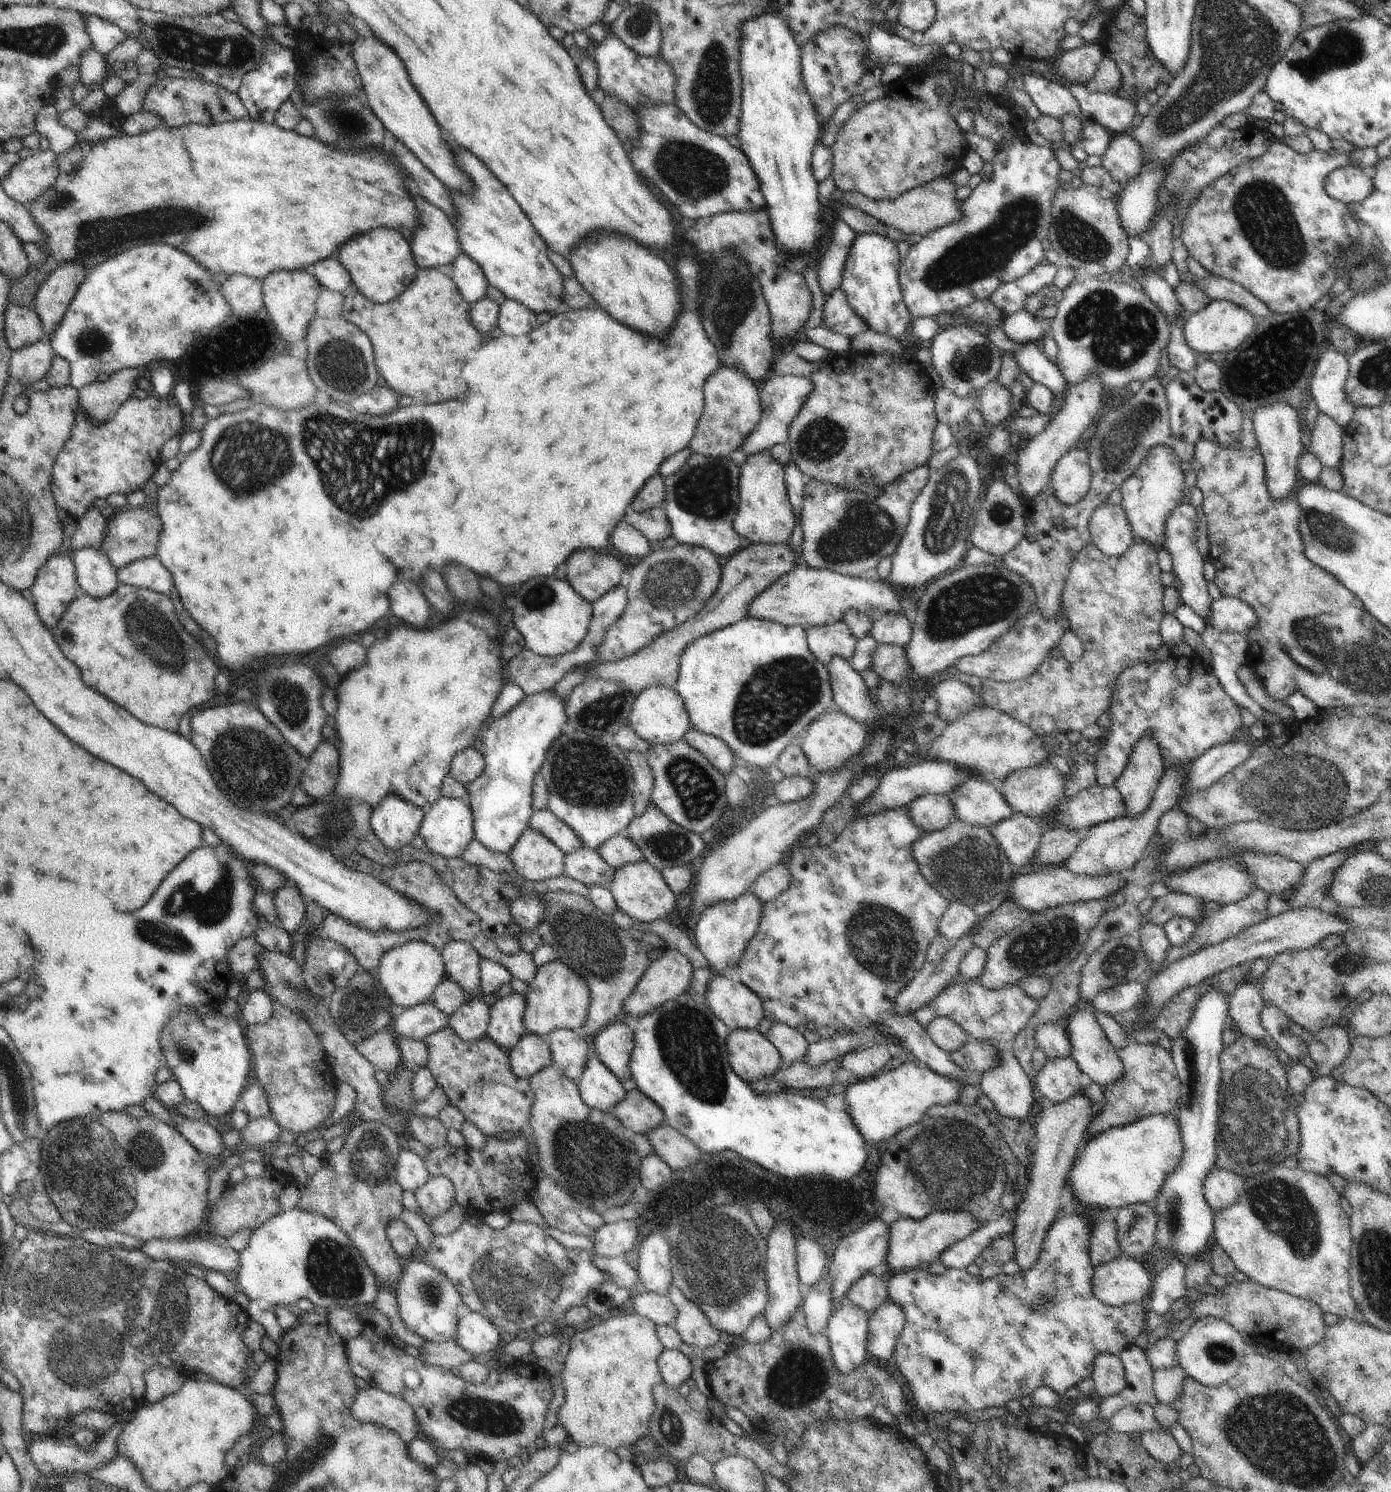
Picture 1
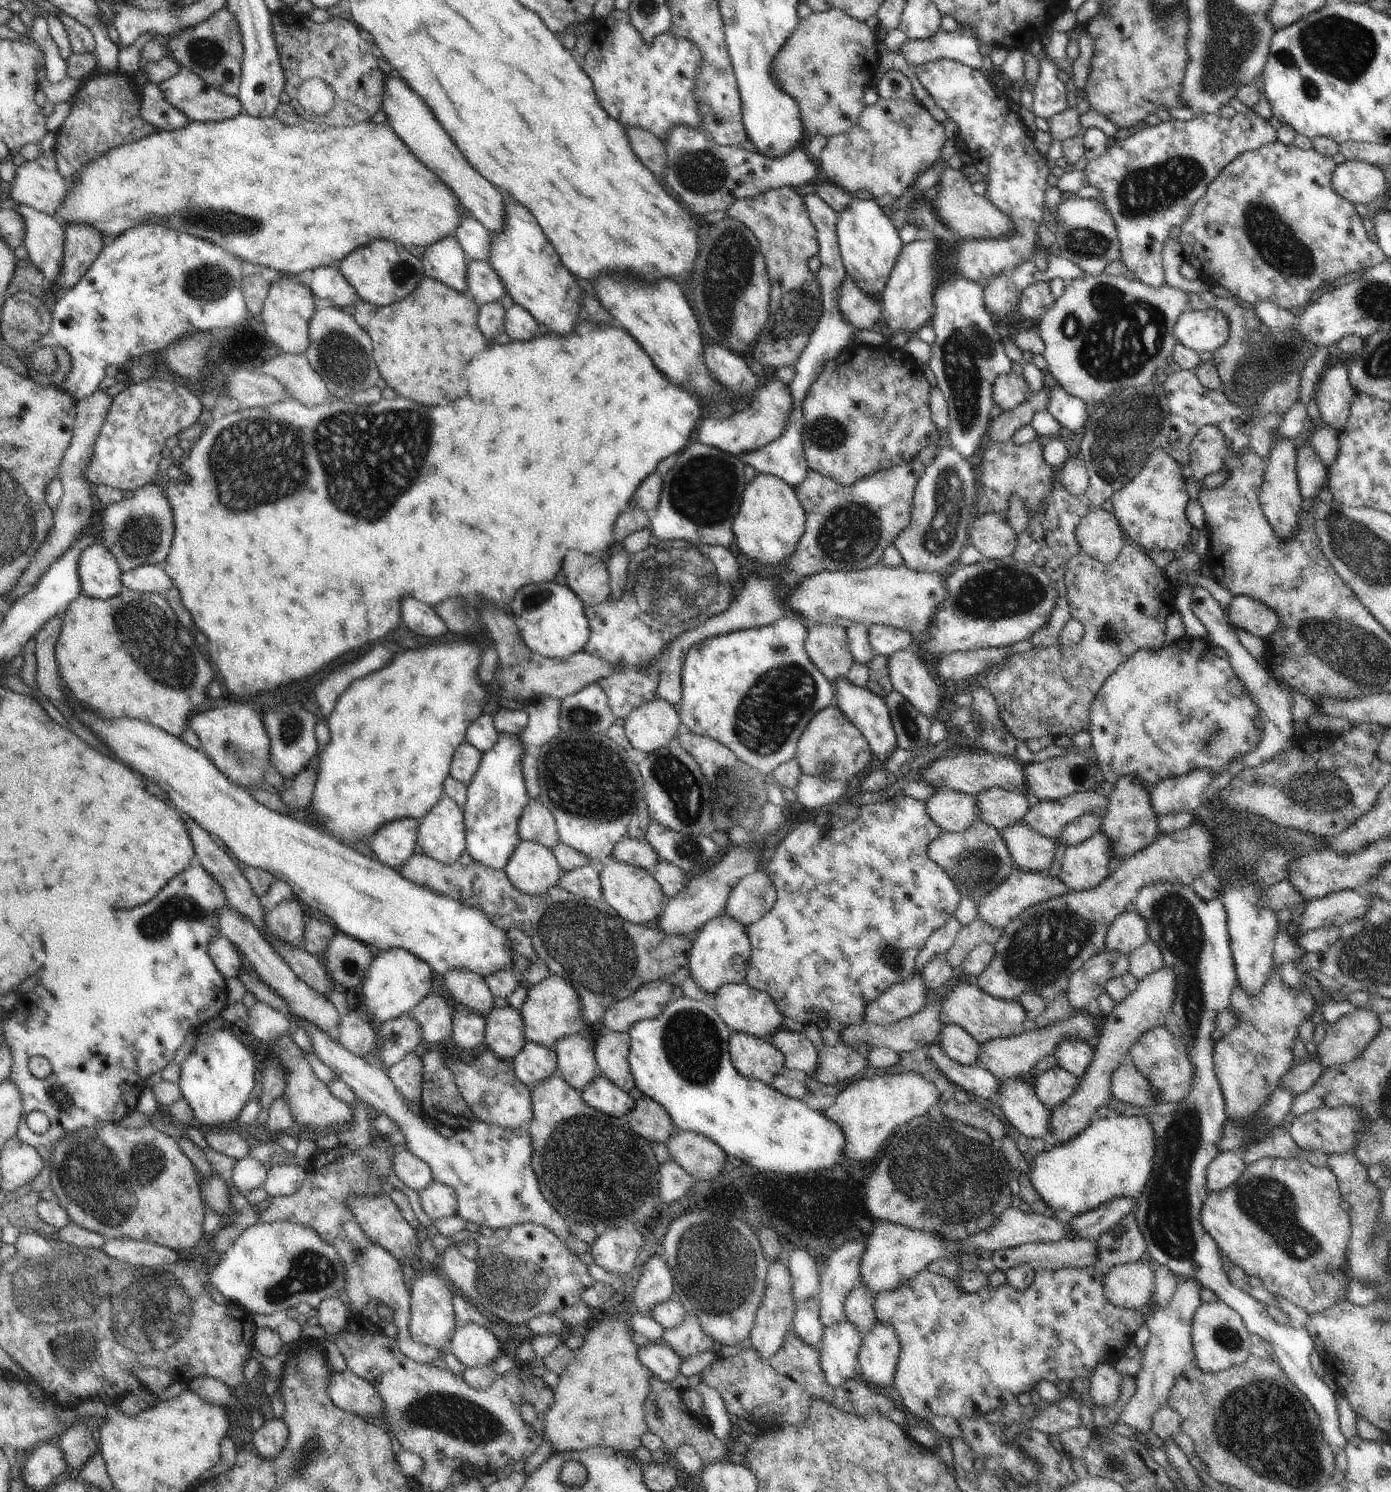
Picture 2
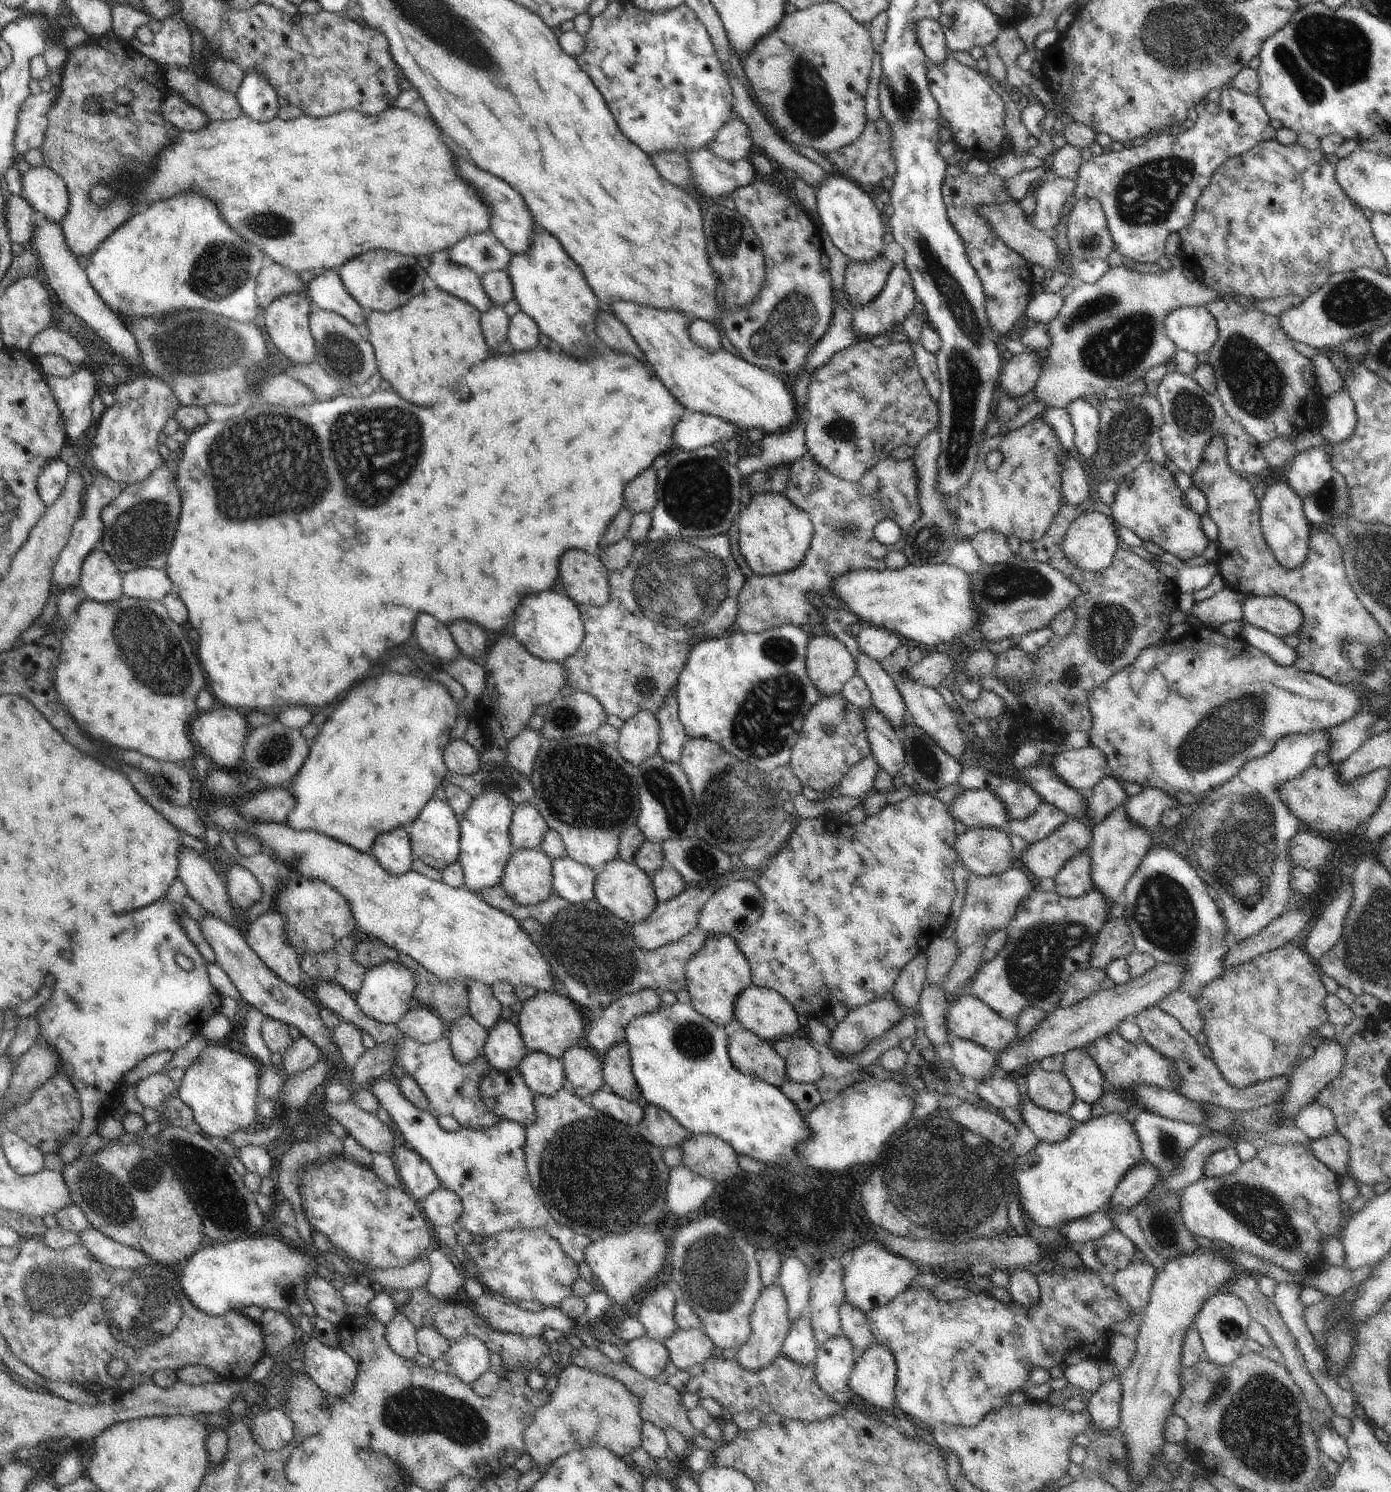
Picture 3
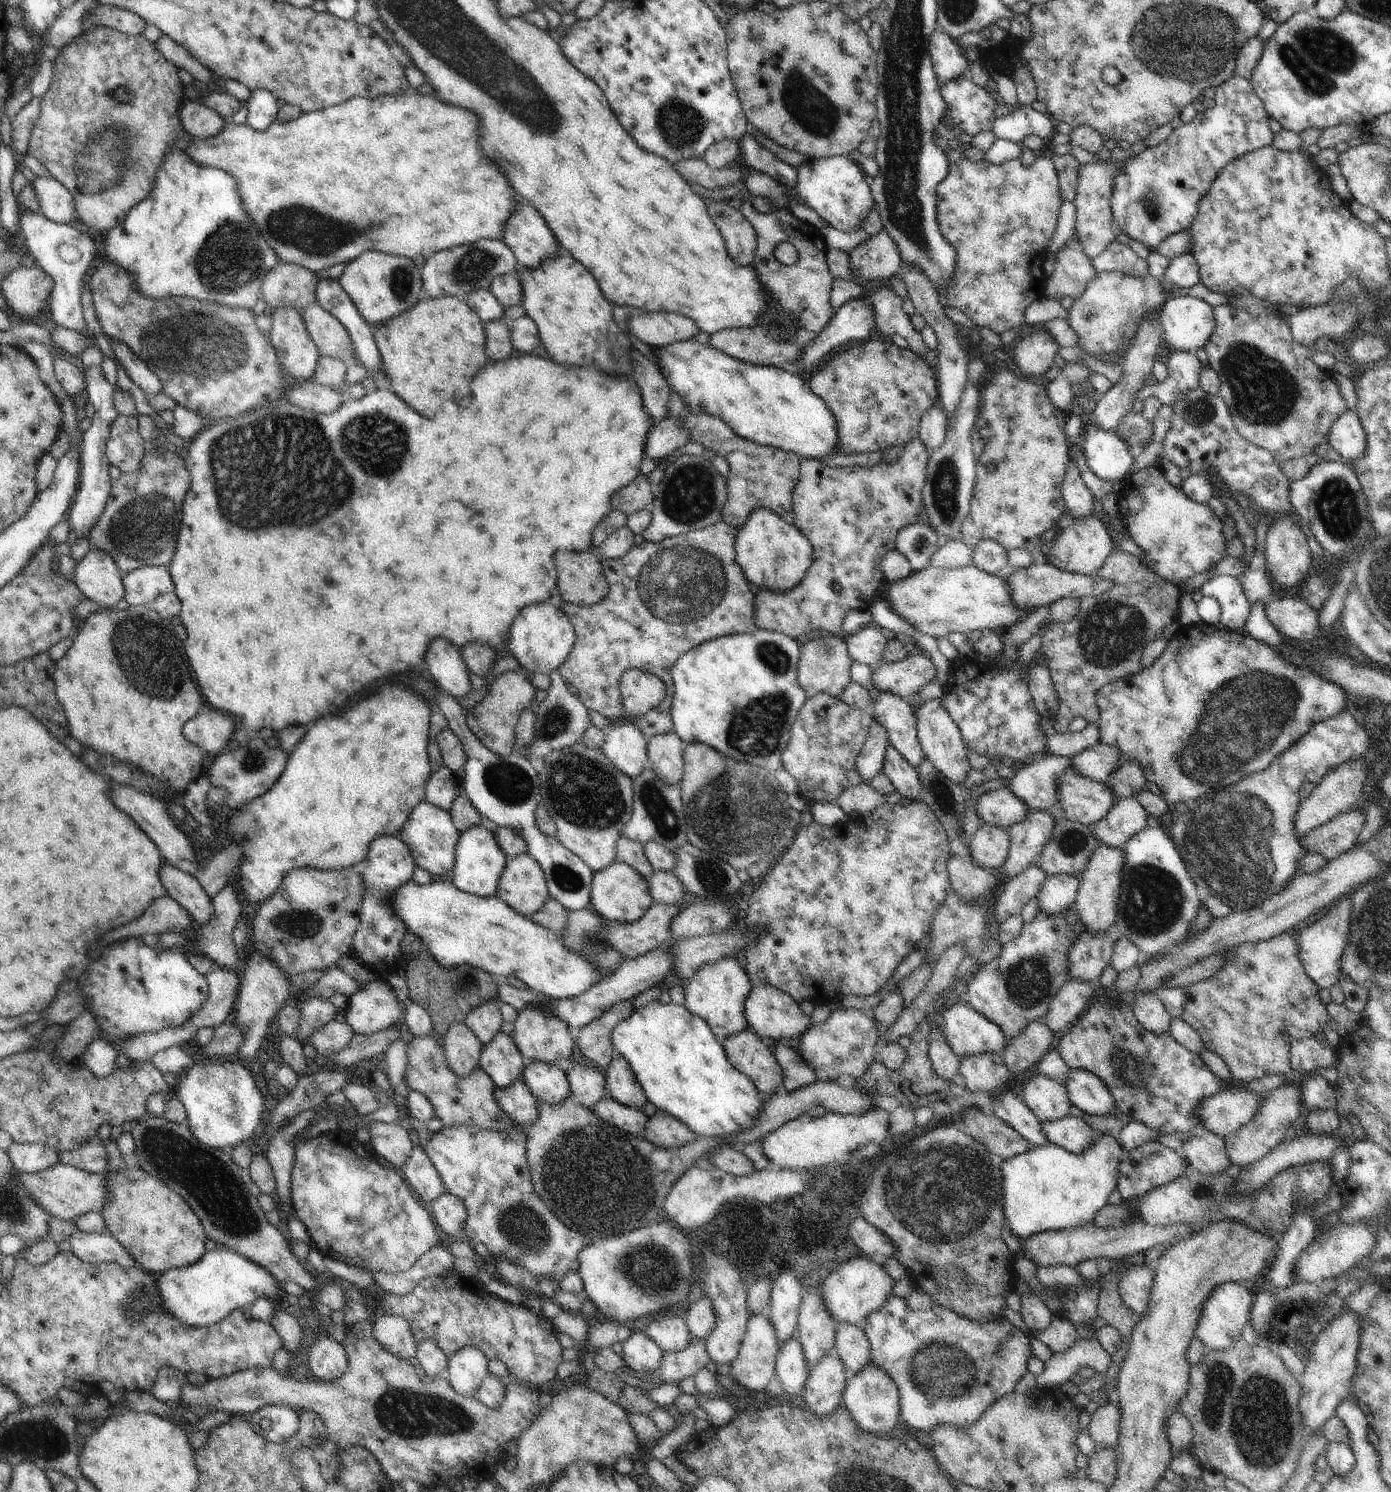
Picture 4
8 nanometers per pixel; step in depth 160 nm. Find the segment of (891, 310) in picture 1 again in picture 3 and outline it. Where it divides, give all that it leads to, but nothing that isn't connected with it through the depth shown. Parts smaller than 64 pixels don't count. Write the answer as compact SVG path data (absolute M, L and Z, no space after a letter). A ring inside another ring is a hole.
M833 172L815 191L819 220L832 244L851 261L867 263L884 255L885 215L879 203L872 201L869 194L853 180Z

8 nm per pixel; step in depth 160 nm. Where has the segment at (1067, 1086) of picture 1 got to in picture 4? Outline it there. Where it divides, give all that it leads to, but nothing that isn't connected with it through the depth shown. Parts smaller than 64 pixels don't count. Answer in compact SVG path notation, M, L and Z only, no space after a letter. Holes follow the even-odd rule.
M1040 1072L1031 1073L1022 1098L1040 1122L1060 1120L1068 1116L1073 1105L1067 1086Z

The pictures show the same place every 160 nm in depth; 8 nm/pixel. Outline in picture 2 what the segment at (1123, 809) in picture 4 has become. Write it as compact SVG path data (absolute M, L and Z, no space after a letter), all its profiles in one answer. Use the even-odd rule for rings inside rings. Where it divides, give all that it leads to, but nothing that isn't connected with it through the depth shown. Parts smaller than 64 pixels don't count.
M1197 768L1150 788L1151 801L1157 816L1170 813L1191 813L1203 803L1202 793L1212 778L1218 776L1209 768Z

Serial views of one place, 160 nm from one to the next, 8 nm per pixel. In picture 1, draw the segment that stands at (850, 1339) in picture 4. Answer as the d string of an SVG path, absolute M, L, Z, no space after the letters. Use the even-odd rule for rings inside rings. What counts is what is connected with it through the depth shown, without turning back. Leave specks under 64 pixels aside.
M872 1272L862 1276L858 1282L848 1290L847 1297L852 1302L852 1306L862 1308L866 1314L876 1312L882 1304L888 1301L886 1292L887 1276L876 1276Z

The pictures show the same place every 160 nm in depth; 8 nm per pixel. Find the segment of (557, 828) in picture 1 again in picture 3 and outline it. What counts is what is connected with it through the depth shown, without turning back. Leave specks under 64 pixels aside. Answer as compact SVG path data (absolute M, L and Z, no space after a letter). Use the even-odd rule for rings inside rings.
M524 801L516 806L509 828L513 852L538 849L549 826L534 802Z

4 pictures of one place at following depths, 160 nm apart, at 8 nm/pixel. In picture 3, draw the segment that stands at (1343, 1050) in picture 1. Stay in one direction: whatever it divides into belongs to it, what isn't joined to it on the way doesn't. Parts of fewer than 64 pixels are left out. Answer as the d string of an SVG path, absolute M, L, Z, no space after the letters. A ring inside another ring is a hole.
M1158 1005L1146 1008L1146 1010L1137 1014L1134 1020L1140 1027L1142 1040L1146 1041L1150 1048L1156 1049L1163 1057L1173 1061L1177 1068L1181 1079L1178 1081L1177 1087L1170 1090L1180 1093L1191 1101L1207 1102L1222 1106L1222 1108L1246 1112L1246 1110L1282 1103L1285 1099L1291 1083L1290 1074L1265 1080L1251 1087L1242 1089L1235 1087L1222 1076L1220 1069L1213 1063L1213 1060L1204 1056L1196 1039L1182 1028L1176 1018L1170 1016Z

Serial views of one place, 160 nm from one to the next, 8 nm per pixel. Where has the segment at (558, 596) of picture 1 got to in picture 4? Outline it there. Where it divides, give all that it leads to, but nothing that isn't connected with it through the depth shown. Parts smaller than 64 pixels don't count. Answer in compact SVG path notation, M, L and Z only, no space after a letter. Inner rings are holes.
M542 602L526 606L522 612L518 612L503 649L517 658L520 666L530 672L549 675L569 657L576 639L575 628L569 616L551 602Z

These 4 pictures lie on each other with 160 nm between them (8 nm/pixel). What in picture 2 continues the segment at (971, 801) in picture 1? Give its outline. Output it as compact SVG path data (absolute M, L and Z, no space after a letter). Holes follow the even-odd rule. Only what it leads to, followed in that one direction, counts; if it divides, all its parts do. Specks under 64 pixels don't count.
M1002 787L980 791L975 799L977 818L1000 832L1022 821L1032 805L1024 793L1007 791Z

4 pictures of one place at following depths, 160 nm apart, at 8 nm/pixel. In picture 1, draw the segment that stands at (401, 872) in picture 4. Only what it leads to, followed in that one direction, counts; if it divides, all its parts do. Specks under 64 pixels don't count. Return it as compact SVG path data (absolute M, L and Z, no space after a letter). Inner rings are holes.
M390 794L372 810L370 826L384 849L398 852L418 835L425 810Z

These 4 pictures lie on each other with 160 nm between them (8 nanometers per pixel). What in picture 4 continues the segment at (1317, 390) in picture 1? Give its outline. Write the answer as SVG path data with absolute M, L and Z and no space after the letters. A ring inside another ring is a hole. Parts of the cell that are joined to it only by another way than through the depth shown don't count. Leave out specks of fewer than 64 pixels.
M1346 409L1332 423L1327 441L1348 464L1362 457L1366 448L1366 435L1357 412Z

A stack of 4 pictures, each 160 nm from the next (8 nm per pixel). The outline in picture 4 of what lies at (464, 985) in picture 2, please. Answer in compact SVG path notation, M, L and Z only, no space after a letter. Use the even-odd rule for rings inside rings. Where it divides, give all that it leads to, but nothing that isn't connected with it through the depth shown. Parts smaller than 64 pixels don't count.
M492 999L472 1008L465 1018L468 1028L475 1032L475 1035L486 1046L500 1031L502 1026L502 1015L500 1006L502 1002L499 999Z

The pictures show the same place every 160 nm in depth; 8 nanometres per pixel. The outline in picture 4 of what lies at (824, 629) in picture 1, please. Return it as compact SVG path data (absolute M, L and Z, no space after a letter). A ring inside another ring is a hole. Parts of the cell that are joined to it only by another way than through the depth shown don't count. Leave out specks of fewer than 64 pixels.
M832 635L821 639L803 641L797 668L797 679L800 686L805 690L806 698L812 698L821 692L830 693L836 698L840 697L848 683L852 681L850 678L852 662L843 636Z

